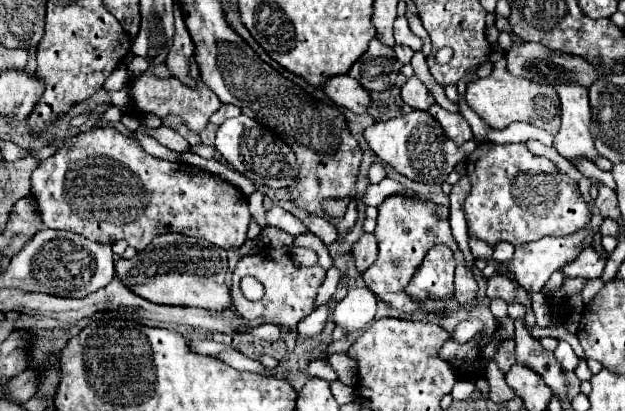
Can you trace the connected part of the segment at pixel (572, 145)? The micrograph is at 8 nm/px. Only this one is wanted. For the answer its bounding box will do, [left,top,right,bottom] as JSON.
[553,84,597,160]

